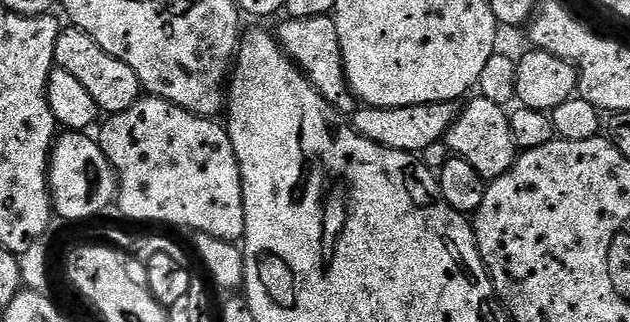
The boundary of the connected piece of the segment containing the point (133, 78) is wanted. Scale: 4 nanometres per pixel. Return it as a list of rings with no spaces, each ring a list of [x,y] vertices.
[[[75,27],[61,28],[54,55],[55,68],[65,69],[70,71],[70,75],[75,75],[86,86],[86,91],[90,91],[94,103],[98,103],[101,114],[111,115],[126,111],[134,107],[134,103],[142,96],[142,86],[138,75],[134,75],[134,70],[126,67],[122,59],[114,59],[114,55],[102,51],[102,47],[98,47],[98,43],[94,43],[94,39],[86,35],[86,31]]]

